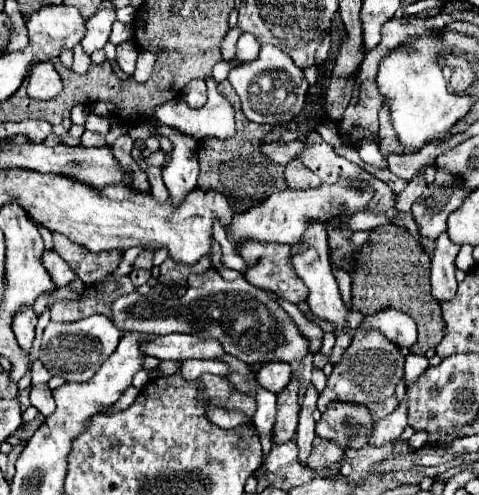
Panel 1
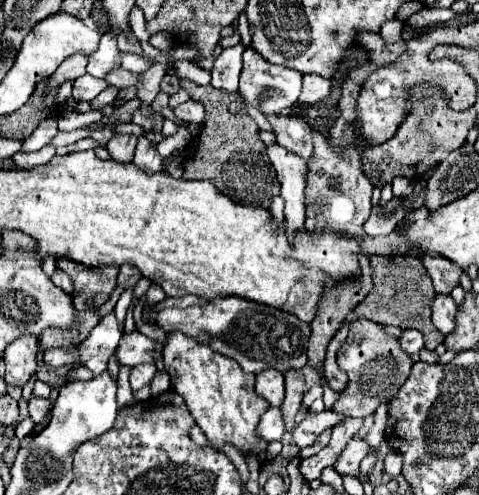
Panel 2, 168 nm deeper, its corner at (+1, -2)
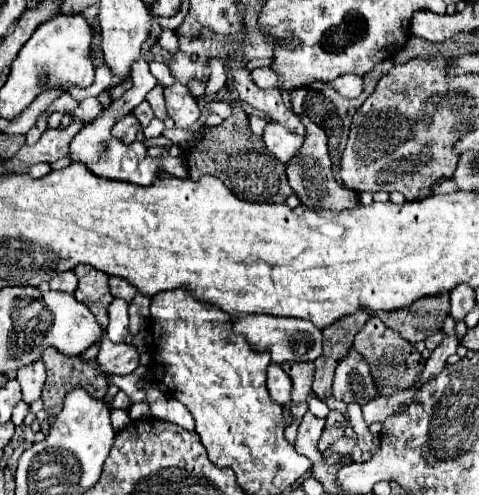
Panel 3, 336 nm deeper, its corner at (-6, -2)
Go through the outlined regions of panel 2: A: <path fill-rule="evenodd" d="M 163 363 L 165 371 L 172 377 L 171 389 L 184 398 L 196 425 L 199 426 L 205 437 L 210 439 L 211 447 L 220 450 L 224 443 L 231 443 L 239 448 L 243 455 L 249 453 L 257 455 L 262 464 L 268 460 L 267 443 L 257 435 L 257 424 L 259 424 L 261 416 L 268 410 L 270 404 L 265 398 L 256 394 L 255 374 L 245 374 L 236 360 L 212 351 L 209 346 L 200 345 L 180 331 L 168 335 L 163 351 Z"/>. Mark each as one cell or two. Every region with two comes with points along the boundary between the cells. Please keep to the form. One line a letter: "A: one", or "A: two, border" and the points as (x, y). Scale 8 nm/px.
A: one

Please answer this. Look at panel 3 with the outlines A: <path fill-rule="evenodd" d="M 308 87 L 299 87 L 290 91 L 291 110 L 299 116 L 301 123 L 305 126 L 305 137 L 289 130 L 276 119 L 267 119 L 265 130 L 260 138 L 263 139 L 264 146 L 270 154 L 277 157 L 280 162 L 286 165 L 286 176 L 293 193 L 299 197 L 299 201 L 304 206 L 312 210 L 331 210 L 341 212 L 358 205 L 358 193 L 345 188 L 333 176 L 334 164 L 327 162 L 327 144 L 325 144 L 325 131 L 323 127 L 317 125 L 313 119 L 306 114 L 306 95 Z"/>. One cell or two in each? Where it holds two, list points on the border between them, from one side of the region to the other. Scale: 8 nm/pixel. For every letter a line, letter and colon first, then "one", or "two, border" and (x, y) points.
A: two, border (304, 137), (295, 151), (286, 165)

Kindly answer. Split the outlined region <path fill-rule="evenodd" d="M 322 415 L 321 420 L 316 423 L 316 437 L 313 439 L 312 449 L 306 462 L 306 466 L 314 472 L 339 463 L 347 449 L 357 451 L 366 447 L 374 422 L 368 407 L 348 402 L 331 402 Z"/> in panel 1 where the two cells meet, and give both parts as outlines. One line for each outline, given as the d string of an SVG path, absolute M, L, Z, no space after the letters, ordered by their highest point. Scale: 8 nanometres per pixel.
M331 402L324 410L321 420L316 423L315 435L324 440L332 440L338 447L360 450L368 445L369 433L372 432L373 422L368 407L348 402Z
M315 437L306 466L314 472L332 467L340 462L344 452L345 449L338 447L332 440Z

